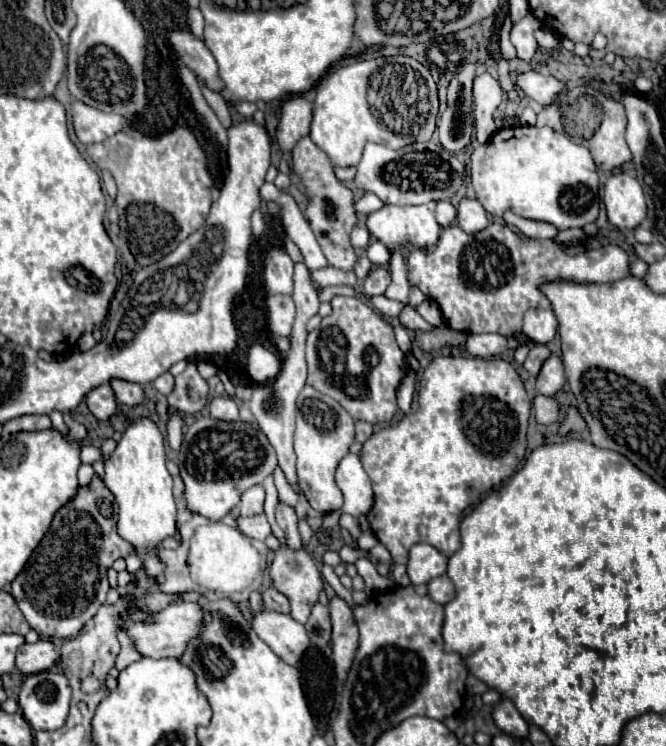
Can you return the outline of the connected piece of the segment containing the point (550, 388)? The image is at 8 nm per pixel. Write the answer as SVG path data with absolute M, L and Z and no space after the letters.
M557 356L547 358L547 362L543 364L539 376L537 376L537 384L535 390L543 396L555 396L565 384L565 372L563 372L563 364Z

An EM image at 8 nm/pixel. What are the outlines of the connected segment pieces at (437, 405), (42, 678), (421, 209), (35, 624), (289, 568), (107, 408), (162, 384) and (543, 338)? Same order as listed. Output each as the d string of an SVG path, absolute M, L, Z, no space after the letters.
M433 358L419 382L417 402L417 412L405 414L397 424L373 432L359 452L359 460L371 478L375 492L367 522L377 540L391 552L395 564L405 564L409 548L417 542L431 544L445 556L455 554L461 546L459 522L463 512L475 504L481 494L491 492L497 484L505 482L523 462L527 448L531 398L527 396L515 366L503 358Z
M55 670L29 674L19 692L19 708L33 730L59 730L67 720L69 700L69 680Z
M435 202L419 204L419 206L383 206L367 216L369 232L381 240L389 250L399 248L405 242L415 244L417 248L431 248L439 240L441 226L435 220Z
M95 474L87 488L79 486L77 494L57 510L51 528L31 554L25 570L13 580L11 594L27 624L41 638L77 636L101 606L95 596L101 570L107 570L117 558L135 552L133 546L117 534L117 512L115 496Z
M283 538L279 540L281 548L275 554L269 574L273 586L291 602L291 618L305 624L311 606L317 602L323 588L323 578L305 550L289 550L285 548Z
M101 384L87 394L87 406L97 420L109 420L117 412L115 392L109 384Z
M165 372L165 374L161 374L159 378L155 378L153 386L155 386L161 394L165 394L165 396L167 396L167 394L173 390L173 376L171 376L169 372Z
M529 308L523 318L523 334L537 342L537 344L547 344L553 340L557 332L557 318L551 310L541 310L541 308Z

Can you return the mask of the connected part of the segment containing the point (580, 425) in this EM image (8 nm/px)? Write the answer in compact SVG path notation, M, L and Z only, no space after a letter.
M569 408L569 410L567 410L567 420L561 424L559 432L561 432L561 434L567 434L567 432L587 432L587 426L585 426L581 414L579 414L577 410Z

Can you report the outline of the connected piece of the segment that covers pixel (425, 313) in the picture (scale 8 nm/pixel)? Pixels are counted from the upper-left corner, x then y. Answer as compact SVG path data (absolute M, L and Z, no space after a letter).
M425 300L421 306L417 306L417 312L431 324L431 326L441 326L443 324L443 316L439 306L435 306L435 302Z

